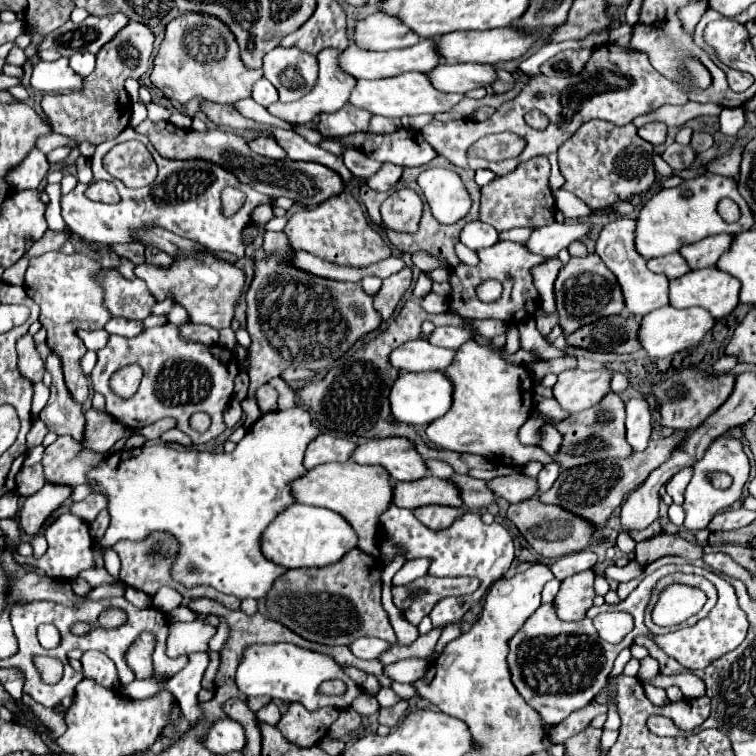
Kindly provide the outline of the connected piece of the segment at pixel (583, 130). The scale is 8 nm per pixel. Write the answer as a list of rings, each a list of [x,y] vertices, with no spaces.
[[[589,120],[585,122],[573,138],[569,138],[561,148],[559,148],[559,168],[565,178],[563,188],[577,194],[591,210],[601,210],[617,200],[629,200],[645,190],[655,182],[655,166],[653,166],[653,146],[637,136],[637,126],[627,124],[627,126],[615,126],[605,120]]]

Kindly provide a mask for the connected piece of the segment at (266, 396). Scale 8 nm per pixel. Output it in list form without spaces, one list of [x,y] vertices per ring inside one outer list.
[[[269,384],[261,386],[261,388],[257,390],[257,404],[259,404],[261,414],[275,412],[275,410],[277,410],[277,390],[271,388]]]

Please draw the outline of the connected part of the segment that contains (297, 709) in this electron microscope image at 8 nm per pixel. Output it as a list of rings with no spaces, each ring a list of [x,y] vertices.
[[[293,702],[289,710],[281,716],[276,727],[291,744],[297,744],[299,748],[309,748],[327,734],[329,726],[335,720],[337,720],[337,708],[333,706],[309,712],[303,704]]]

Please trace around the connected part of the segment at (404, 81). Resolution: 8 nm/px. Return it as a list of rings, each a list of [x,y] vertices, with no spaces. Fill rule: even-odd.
[[[407,72],[393,78],[383,80],[357,80],[357,86],[353,88],[349,96],[349,104],[355,108],[365,108],[367,112],[387,116],[387,118],[401,118],[401,116],[415,116],[415,114],[437,114],[447,112],[451,106],[455,106],[463,96],[461,94],[443,94],[435,90],[425,74],[419,72]]]

